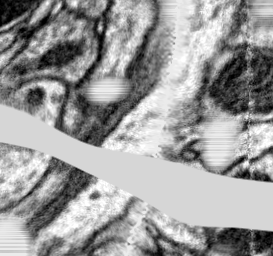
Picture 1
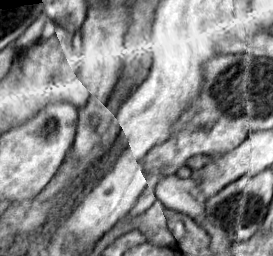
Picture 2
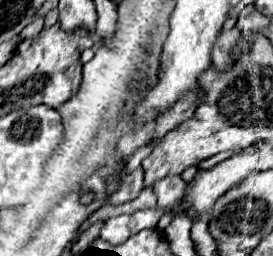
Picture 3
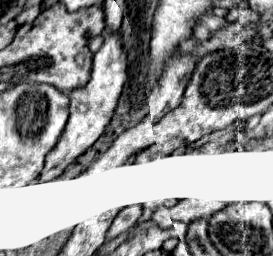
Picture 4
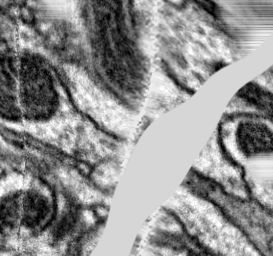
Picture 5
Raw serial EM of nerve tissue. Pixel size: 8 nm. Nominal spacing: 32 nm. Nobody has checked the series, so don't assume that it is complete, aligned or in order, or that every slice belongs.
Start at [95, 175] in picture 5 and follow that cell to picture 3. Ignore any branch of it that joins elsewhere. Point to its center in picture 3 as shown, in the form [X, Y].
[169, 191]

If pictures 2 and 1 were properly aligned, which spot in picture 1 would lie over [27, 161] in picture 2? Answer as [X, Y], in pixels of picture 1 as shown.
[11, 173]

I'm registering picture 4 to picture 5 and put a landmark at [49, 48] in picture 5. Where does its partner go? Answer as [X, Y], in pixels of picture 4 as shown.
[204, 41]

